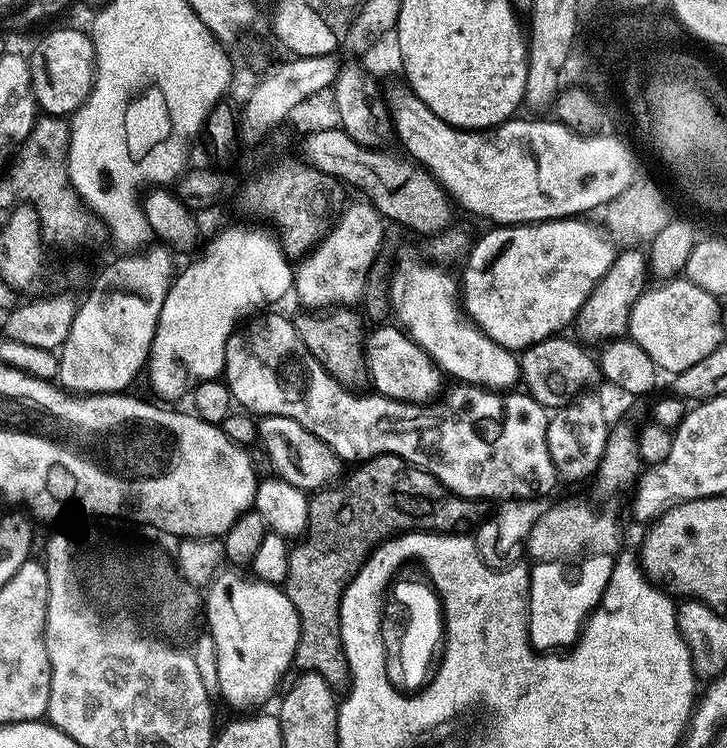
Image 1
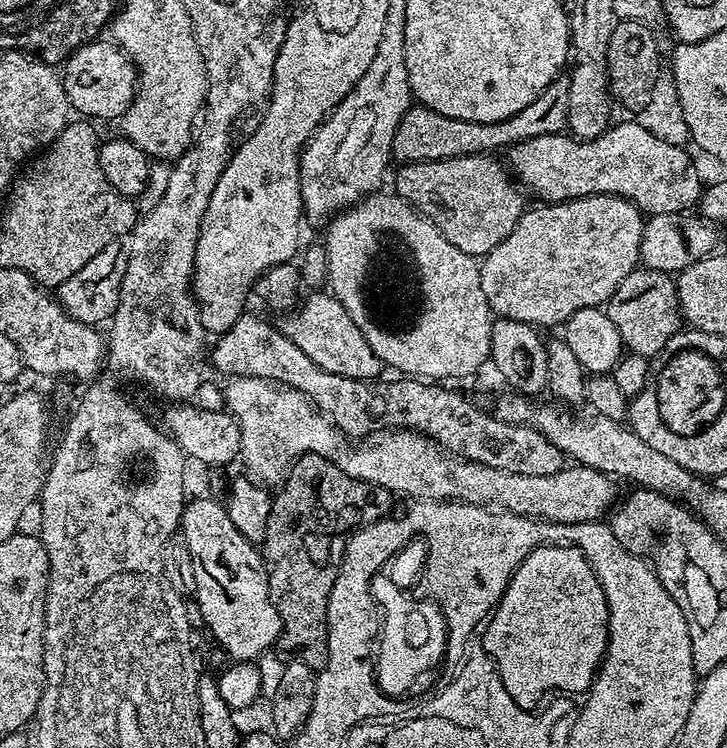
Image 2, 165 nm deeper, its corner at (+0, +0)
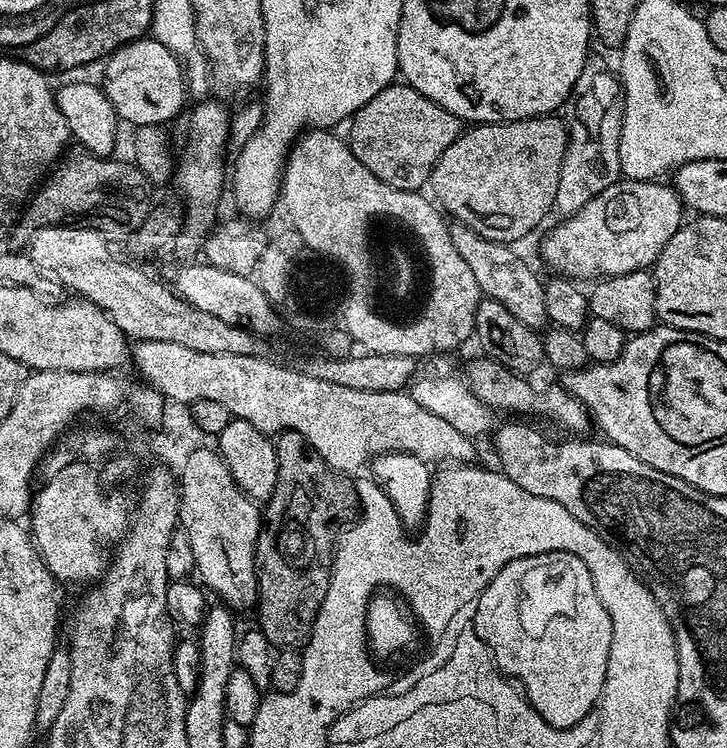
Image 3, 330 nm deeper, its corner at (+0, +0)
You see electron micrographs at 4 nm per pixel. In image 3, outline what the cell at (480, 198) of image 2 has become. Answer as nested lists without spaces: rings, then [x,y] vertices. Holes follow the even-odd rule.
[[[532,116],[528,120],[506,120],[503,124],[478,124],[469,127],[469,132],[461,131],[458,139],[446,146],[446,154],[438,158],[432,171],[430,188],[436,191],[439,207],[499,244],[512,246],[517,243],[515,240],[530,235],[543,222],[544,215],[553,211],[558,194],[558,178],[568,145],[567,123],[558,117]]]

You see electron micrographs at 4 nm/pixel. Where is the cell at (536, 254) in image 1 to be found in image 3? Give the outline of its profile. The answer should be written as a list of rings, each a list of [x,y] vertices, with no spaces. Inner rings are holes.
[[[621,178],[615,184],[606,186],[602,194],[590,198],[586,206],[582,206],[571,216],[563,217],[557,228],[549,230],[548,237],[540,248],[545,262],[553,268],[551,271],[569,278],[581,278],[580,276],[607,278],[627,272],[642,272],[651,269],[656,259],[660,257],[660,251],[666,246],[666,242],[670,242],[672,235],[680,229],[686,216],[684,201],[681,200],[675,187],[671,183],[660,183],[664,182]]]

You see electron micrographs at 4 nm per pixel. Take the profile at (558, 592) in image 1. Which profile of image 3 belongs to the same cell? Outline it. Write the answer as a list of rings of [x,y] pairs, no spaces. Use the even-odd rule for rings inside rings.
[[[550,550],[510,561],[502,570],[498,570],[498,574],[494,574],[494,578],[485,588],[480,589],[480,594],[474,601],[472,625],[478,638],[482,638],[482,642],[491,652],[492,661],[496,663],[496,667],[518,684],[520,680],[519,687],[522,689],[524,699],[550,726],[569,728],[582,722],[582,718],[593,715],[594,709],[599,705],[600,695],[606,682],[606,666],[610,658],[610,642],[612,641],[612,619],[606,606],[602,606],[602,598],[598,598],[598,590],[594,590],[590,570],[586,569],[586,564],[580,558],[563,550]]]

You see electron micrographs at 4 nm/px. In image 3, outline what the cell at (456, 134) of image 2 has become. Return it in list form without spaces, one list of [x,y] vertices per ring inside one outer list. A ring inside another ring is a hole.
[[[407,82],[390,83],[374,94],[351,117],[351,124],[346,143],[358,162],[382,182],[407,192],[421,191],[431,181],[438,158],[446,154],[446,146],[453,144],[462,131],[460,117],[426,98]]]

